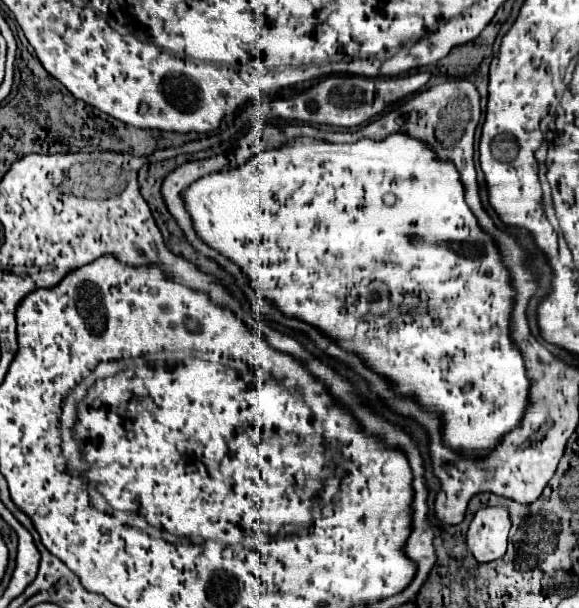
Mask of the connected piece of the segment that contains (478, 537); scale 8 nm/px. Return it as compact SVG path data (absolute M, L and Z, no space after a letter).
M481 508L467 530L467 546L480 563L493 562L507 552L509 514L505 508Z

